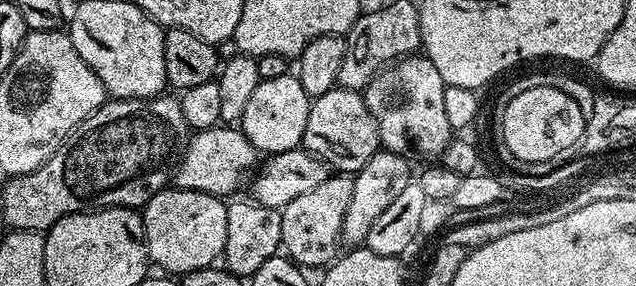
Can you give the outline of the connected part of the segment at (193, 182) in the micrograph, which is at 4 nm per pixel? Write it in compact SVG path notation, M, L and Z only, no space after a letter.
M238 127L200 128L186 141L178 157L177 167L173 172L173 184L176 188L188 188L207 192L211 196L227 198L227 195L238 186L243 171L254 166L255 159L257 159L255 148L243 137Z

